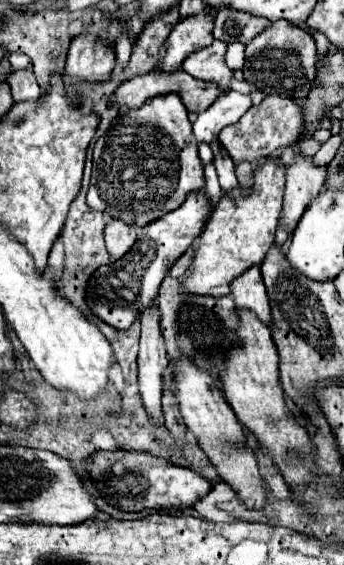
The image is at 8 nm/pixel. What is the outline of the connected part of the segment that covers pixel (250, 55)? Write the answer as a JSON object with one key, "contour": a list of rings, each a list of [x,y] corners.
{"contour":[[[277,20],[269,24],[269,28],[261,32],[261,36],[255,36],[245,46],[243,74],[245,74],[245,80],[255,90],[261,90],[265,94],[279,92],[285,98],[303,100],[315,84],[315,76],[317,76],[315,64],[317,64],[317,56],[315,56],[313,36],[291,22]]]}

